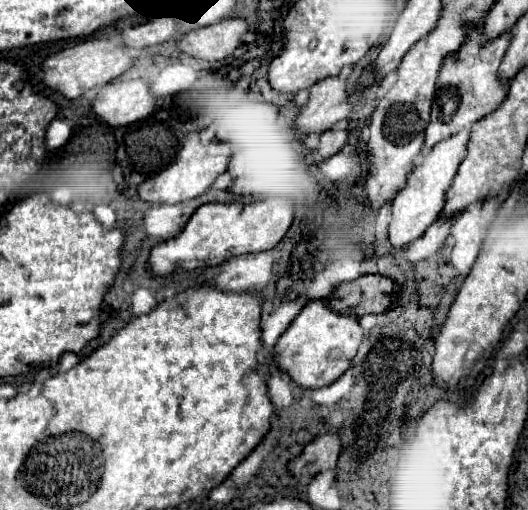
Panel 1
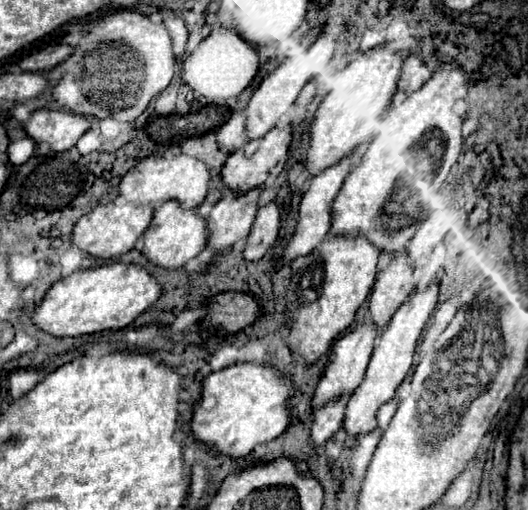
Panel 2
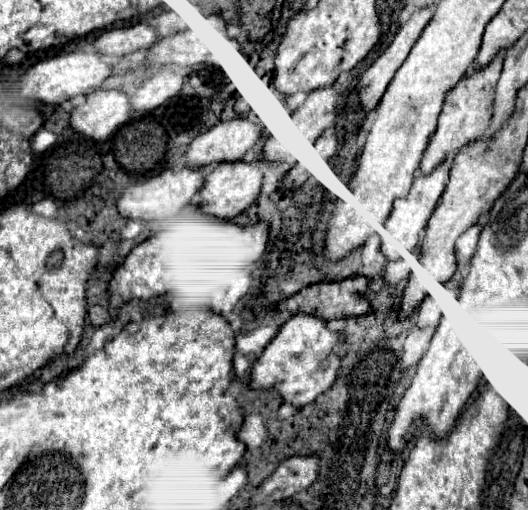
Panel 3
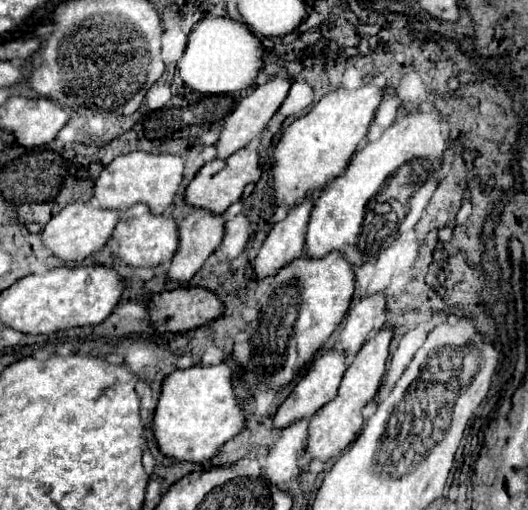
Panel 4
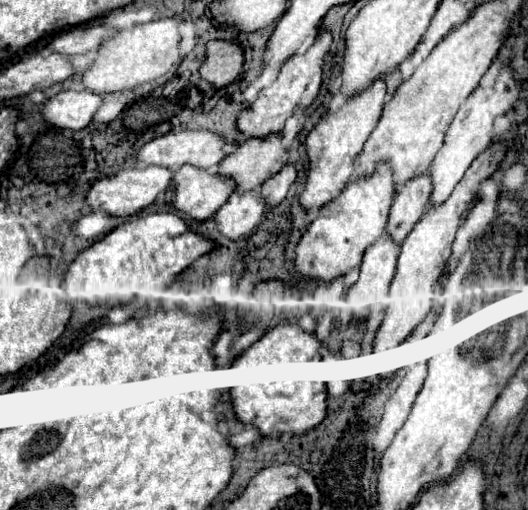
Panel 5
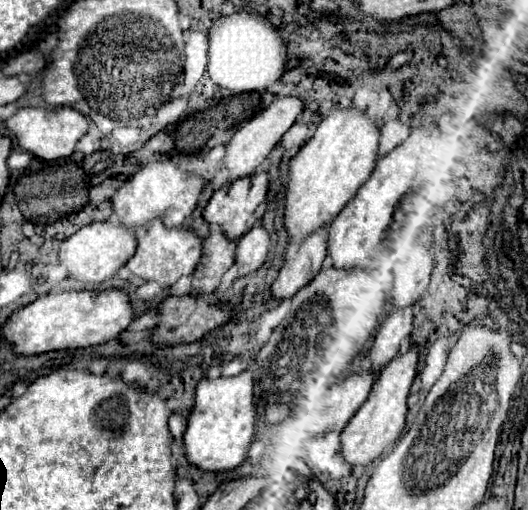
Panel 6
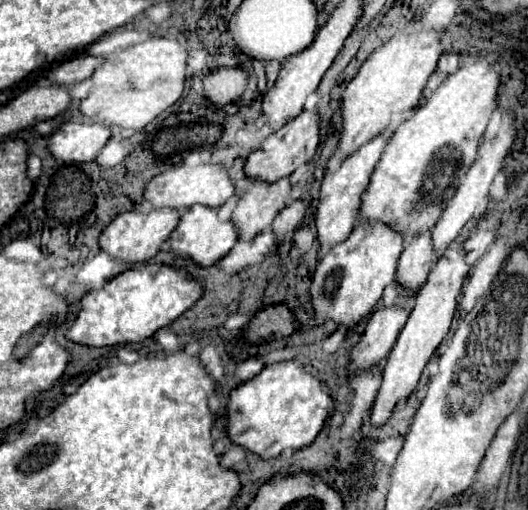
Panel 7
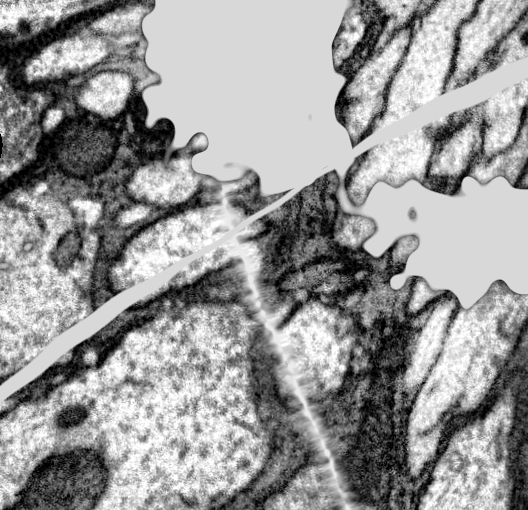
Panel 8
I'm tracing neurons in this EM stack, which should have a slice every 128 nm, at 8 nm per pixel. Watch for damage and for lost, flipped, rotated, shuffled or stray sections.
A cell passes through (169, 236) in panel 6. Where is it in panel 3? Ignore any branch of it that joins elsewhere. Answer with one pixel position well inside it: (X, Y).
(229, 191)

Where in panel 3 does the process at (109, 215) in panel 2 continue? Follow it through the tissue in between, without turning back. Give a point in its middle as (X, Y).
(161, 198)

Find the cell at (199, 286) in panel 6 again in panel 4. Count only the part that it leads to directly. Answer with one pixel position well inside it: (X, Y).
(200, 233)

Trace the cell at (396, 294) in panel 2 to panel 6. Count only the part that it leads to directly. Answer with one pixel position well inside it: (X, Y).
(390, 341)

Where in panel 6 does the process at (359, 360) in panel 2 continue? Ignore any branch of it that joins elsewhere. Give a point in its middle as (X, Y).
(332, 412)

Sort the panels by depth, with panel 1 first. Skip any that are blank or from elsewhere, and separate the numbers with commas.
1, 3, 8, 5, 7, 2, 4, 6

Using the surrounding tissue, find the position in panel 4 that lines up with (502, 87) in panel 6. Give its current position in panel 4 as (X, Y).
(474, 109)

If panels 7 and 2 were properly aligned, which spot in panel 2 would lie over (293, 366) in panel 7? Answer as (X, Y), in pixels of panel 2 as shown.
(277, 355)

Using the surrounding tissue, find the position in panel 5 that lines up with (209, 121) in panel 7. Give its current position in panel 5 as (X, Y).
(190, 98)

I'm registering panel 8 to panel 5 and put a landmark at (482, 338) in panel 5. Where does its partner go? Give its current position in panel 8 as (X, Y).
(495, 306)

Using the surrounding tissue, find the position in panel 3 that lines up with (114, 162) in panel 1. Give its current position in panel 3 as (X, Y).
(106, 169)

